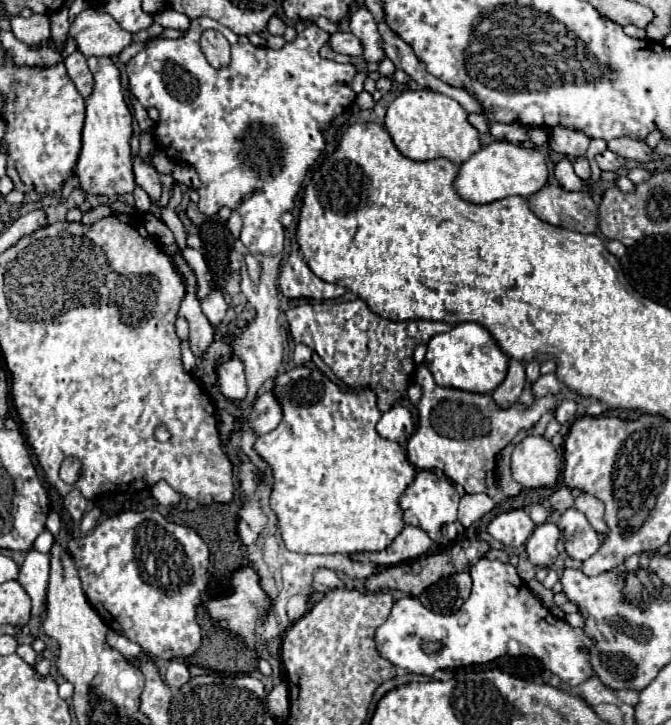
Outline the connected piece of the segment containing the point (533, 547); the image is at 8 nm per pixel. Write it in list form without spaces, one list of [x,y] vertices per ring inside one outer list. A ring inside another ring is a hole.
[[[545,521],[535,527],[533,535],[527,539],[527,553],[535,567],[551,567],[555,563],[559,537],[561,531],[553,521]]]

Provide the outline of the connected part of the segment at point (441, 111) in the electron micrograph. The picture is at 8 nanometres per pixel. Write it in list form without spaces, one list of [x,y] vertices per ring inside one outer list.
[[[431,89],[403,91],[387,109],[385,129],[391,135],[395,147],[413,161],[445,157],[461,165],[481,147],[477,129],[467,121],[467,111],[463,111],[463,107],[459,107],[459,103],[455,103],[451,97]]]

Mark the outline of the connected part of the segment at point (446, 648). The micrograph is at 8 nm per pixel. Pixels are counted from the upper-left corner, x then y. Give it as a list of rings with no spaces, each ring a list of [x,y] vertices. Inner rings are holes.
[[[481,557],[471,565],[469,573],[473,579],[471,595],[457,613],[439,615],[423,607],[415,597],[397,599],[387,621],[375,631],[377,651],[395,667],[419,675],[433,675],[437,669],[489,663],[503,655],[527,655],[543,661],[545,669],[569,685],[579,685],[593,677],[587,649],[591,649],[595,641],[583,629],[553,617],[543,601],[521,583],[511,563]],[[427,641],[439,641],[443,645],[441,651],[427,655],[423,651],[423,643]]]

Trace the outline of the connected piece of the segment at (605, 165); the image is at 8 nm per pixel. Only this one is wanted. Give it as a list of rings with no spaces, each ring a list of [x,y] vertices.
[[[609,149],[603,151],[603,153],[599,153],[599,155],[595,157],[595,161],[597,161],[597,165],[601,167],[601,171],[619,171],[619,169],[623,169],[623,167],[627,165],[627,161],[625,161],[623,157],[611,153]]]

